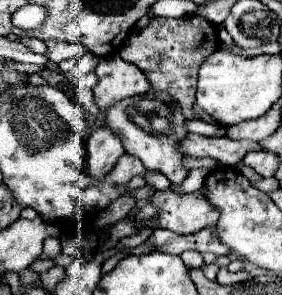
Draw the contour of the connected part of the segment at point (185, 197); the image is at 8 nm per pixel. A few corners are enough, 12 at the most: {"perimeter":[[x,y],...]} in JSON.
{"perimeter":[[153,192],[151,228],[195,234],[215,226],[201,192]]}

